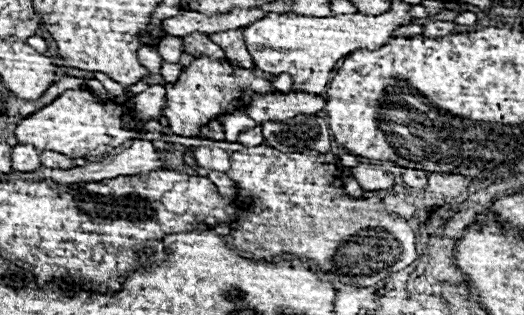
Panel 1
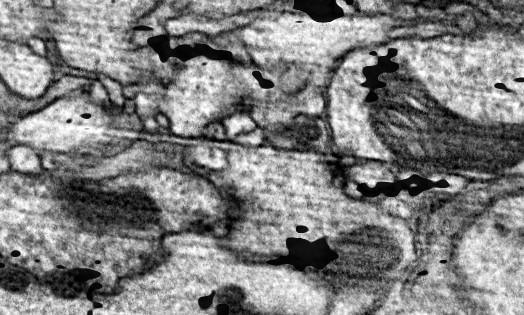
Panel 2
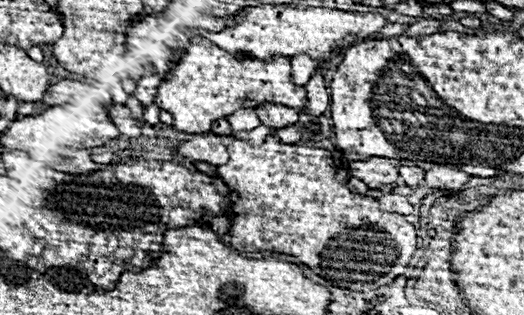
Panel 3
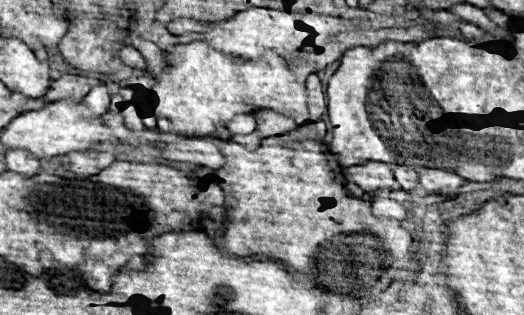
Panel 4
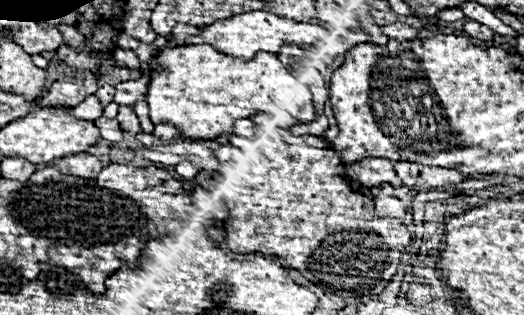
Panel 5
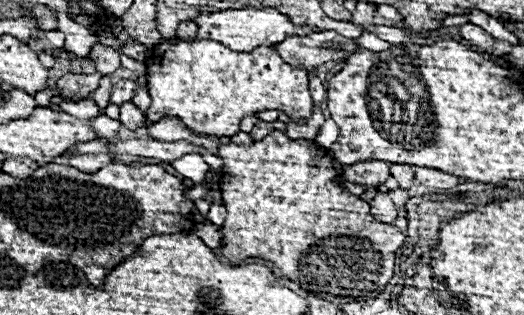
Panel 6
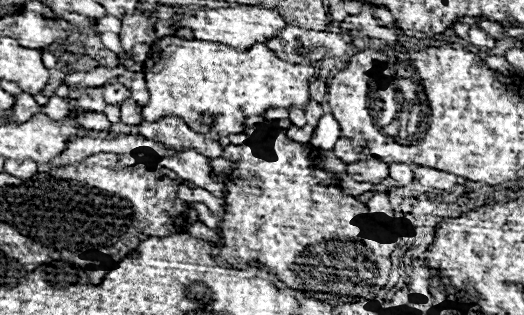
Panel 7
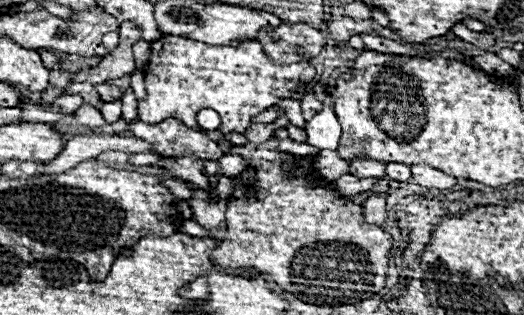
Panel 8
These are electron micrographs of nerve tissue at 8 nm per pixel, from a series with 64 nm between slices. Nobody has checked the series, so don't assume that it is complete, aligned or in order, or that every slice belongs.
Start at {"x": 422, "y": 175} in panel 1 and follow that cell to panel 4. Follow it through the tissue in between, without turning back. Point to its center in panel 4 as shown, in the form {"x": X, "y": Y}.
{"x": 409, "y": 179}

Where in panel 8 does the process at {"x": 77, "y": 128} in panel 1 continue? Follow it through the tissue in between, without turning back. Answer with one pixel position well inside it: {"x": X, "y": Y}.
{"x": 16, "y": 142}

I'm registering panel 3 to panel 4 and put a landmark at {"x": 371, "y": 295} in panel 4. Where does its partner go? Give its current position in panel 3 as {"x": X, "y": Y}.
{"x": 374, "y": 291}

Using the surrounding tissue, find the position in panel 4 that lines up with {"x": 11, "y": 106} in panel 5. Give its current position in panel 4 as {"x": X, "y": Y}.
{"x": 14, "y": 102}

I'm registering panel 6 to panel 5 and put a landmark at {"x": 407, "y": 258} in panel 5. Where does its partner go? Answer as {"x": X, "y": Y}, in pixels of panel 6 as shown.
{"x": 404, "y": 262}

